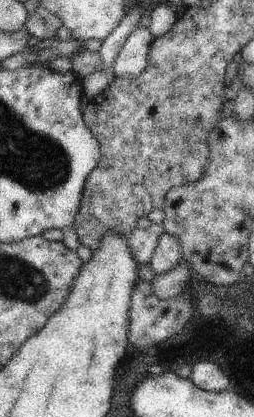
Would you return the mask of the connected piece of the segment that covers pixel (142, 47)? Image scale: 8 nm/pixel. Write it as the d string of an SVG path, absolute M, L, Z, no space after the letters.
M139 27L130 33L126 39L122 49L118 51L116 59L114 59L114 75L116 79L134 79L138 77L146 65L148 65L148 49L152 45L154 37L150 33L150 29Z

